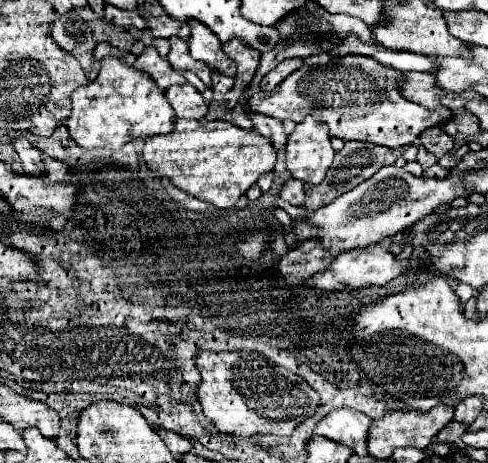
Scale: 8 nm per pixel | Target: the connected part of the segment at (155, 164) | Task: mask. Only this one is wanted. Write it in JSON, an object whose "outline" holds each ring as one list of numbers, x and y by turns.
{"outline":[[174,86,172,90,166,90,166,98,176,112,175,128,164,136,150,136,142,150,146,164,152,170,158,170,156,174,160,178,166,176,180,190,212,202,216,208,232,208,264,172,274,168,276,150,272,142,256,130,244,130,228,120,210,120,200,132,194,132,208,113,202,94,194,86]]}

